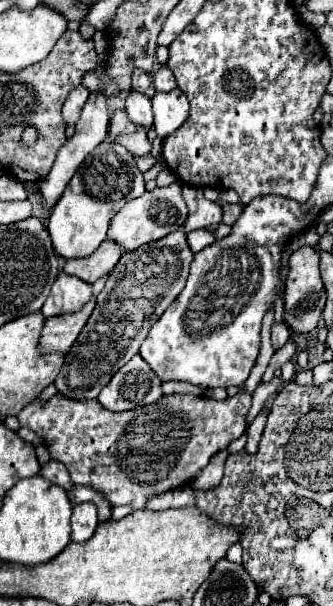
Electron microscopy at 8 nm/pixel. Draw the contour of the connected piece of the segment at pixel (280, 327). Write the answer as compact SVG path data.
M282 322L272 324L272 346L274 346L274 350L280 350L288 342L288 336L290 336L290 330L286 324L282 324Z

